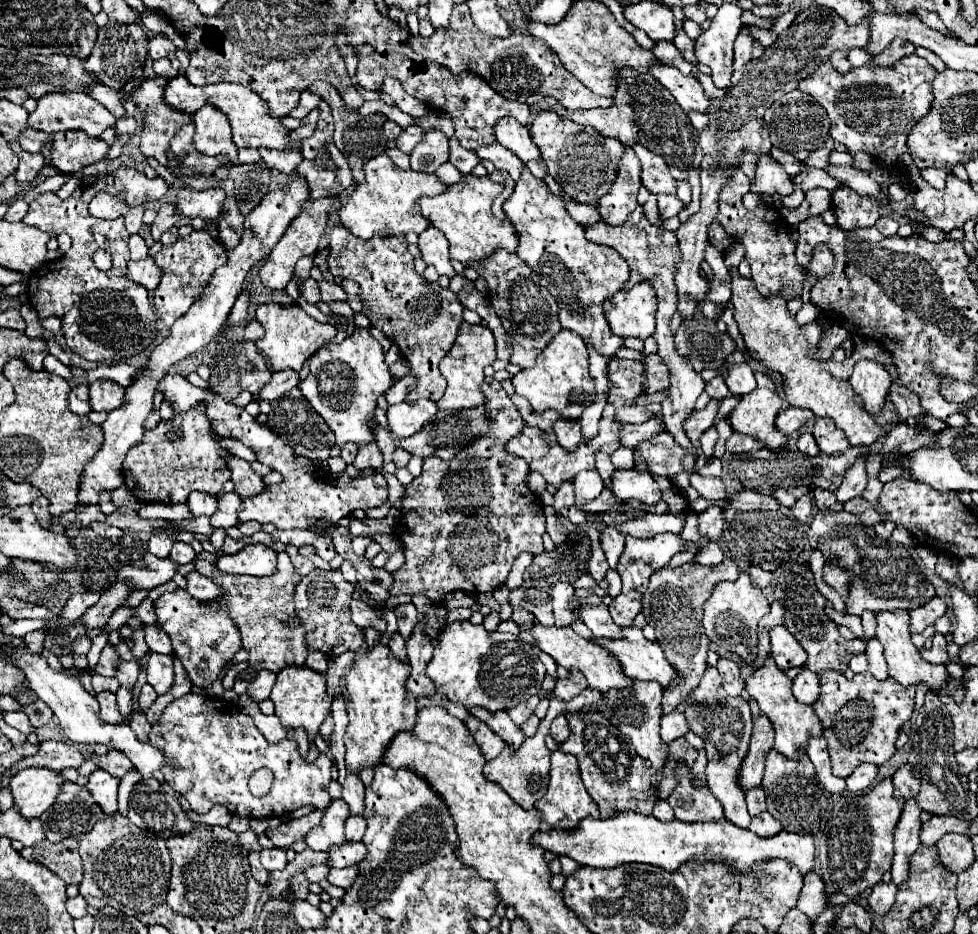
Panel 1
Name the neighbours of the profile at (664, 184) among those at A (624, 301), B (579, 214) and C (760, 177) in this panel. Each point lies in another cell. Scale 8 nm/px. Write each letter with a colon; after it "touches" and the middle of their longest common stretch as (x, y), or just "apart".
A: apart
B: apart
C: apart

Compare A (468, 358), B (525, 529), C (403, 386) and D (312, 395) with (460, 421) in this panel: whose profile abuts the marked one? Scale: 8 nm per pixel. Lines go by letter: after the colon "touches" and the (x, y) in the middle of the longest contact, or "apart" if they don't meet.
A: touches (460, 409)
B: touches (468, 441)
C: apart
D: touches (372, 429)

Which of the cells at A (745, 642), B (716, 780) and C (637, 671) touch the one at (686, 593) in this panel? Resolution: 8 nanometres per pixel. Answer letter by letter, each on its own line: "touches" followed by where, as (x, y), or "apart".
A: touches (707, 599)
B: touches (692, 689)
C: touches (670, 664)

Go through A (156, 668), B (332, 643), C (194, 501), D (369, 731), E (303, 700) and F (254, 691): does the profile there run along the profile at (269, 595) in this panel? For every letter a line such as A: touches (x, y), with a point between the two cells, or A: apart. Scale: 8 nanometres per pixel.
A: apart
B: touches (298, 617)
C: apart
D: apart
E: touches (291, 665)
F: touches (266, 669)

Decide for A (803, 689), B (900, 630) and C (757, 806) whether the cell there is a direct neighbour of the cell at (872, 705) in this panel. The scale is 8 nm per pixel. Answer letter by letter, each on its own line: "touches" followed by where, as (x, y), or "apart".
A: touches (820, 690)
B: touches (900, 683)
C: apart

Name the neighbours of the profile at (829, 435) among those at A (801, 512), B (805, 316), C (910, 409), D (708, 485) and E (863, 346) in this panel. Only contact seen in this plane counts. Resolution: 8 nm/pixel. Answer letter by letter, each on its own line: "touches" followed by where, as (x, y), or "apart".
A: apart
B: apart
C: apart
D: apart
E: touches (837, 427)

